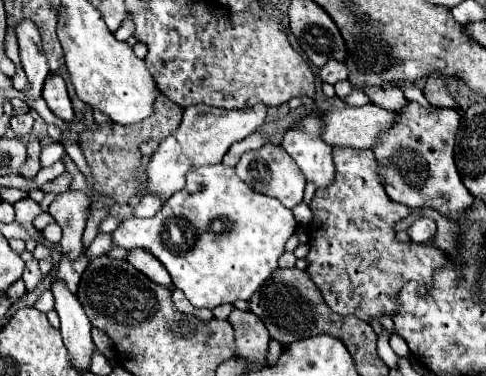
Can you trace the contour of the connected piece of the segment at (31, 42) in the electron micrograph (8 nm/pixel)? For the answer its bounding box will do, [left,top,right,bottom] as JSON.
[17,19,49,101]

